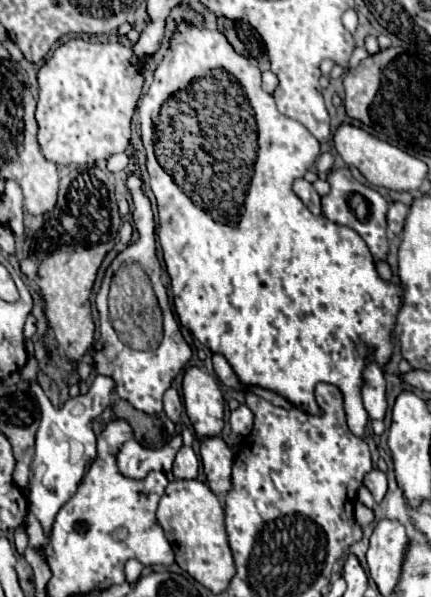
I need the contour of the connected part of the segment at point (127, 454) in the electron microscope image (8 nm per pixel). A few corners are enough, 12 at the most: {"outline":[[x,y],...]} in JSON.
{"outline":[[175,434],[161,450],[127,440],[115,462],[121,474],[141,480],[151,470],[171,472],[183,446]]}

